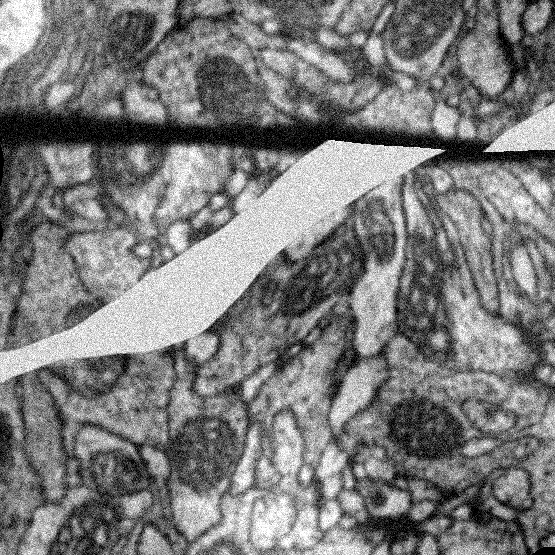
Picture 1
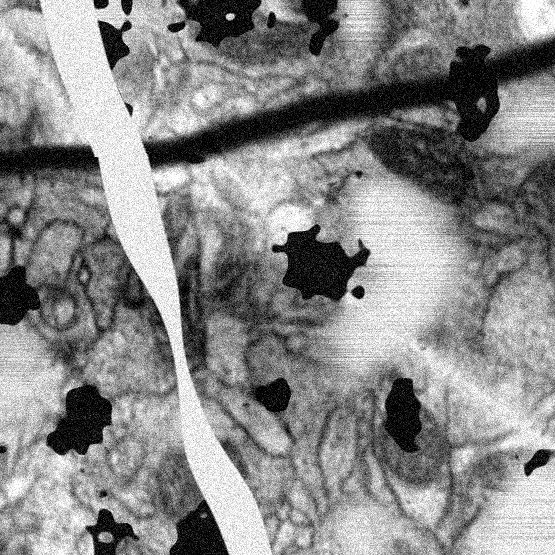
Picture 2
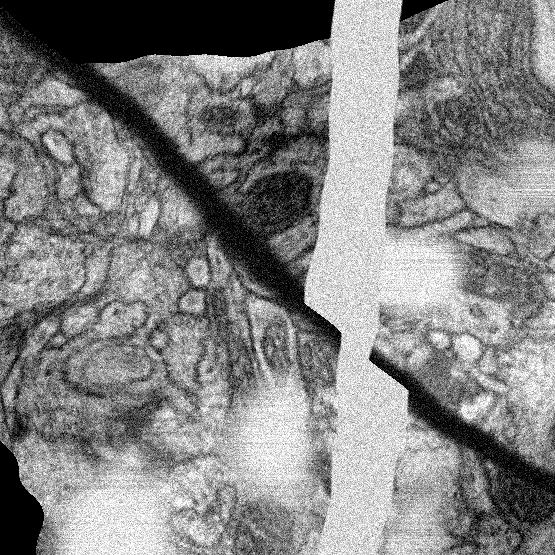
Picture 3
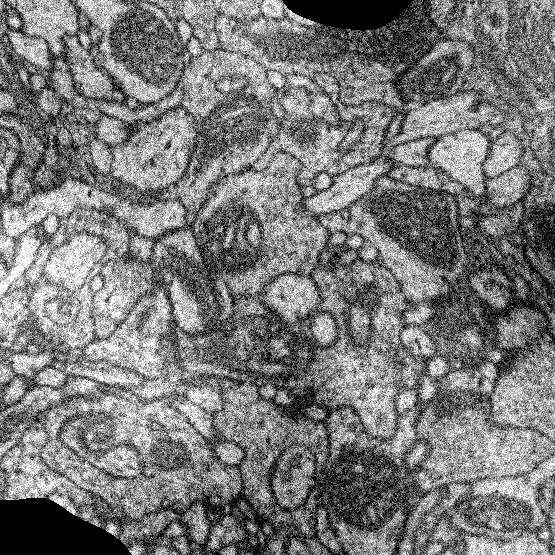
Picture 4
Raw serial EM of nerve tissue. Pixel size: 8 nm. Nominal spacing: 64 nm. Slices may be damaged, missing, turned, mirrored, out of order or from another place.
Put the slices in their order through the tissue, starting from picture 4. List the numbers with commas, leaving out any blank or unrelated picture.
4, 2, 1, 3

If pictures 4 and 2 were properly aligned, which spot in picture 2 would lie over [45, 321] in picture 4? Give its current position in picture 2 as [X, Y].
[47, 327]

